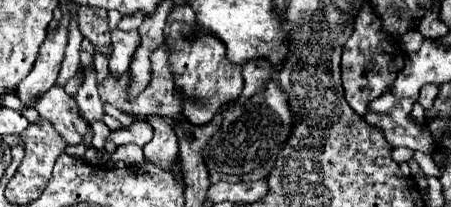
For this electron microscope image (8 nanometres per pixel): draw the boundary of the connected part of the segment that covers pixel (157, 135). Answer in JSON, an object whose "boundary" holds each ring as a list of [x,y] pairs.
{"boundary":[[[148,115],[148,123],[154,129],[154,137],[144,147],[146,161],[152,161],[154,165],[168,171],[170,165],[176,161],[176,155],[178,155],[178,147],[176,147],[178,139],[174,133],[174,125],[178,123],[178,119]]]}

